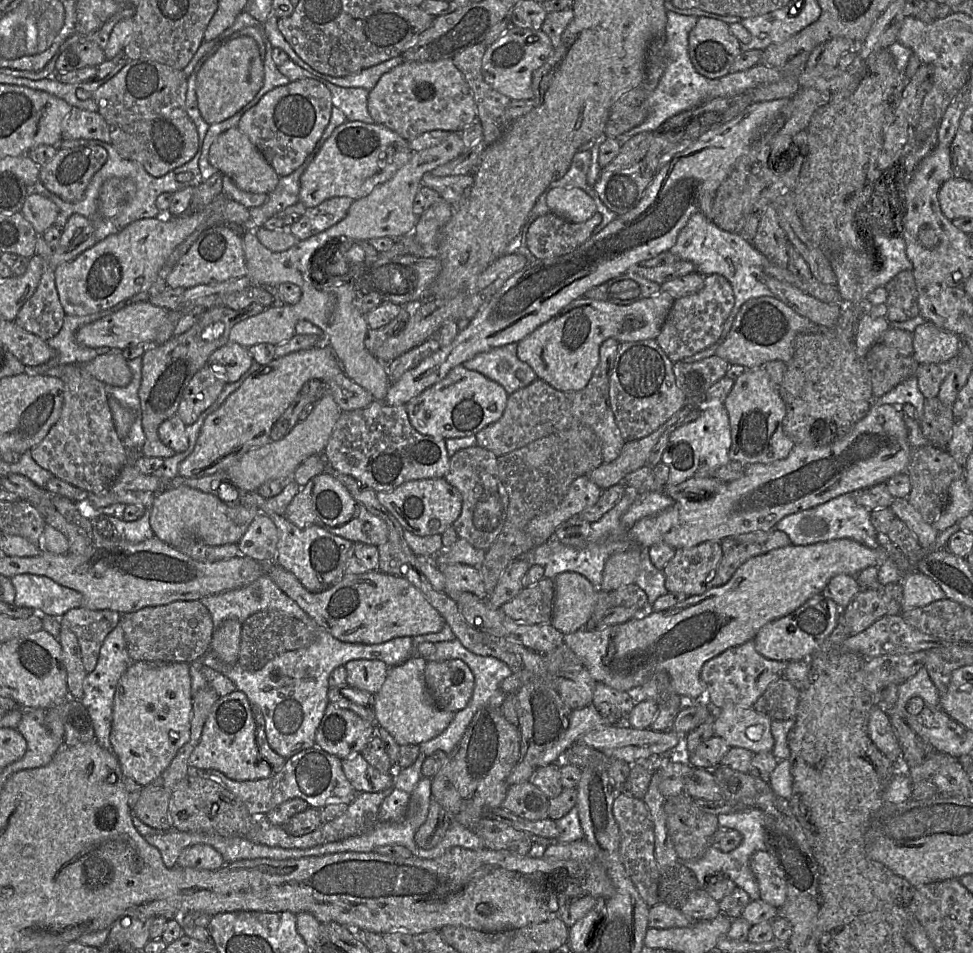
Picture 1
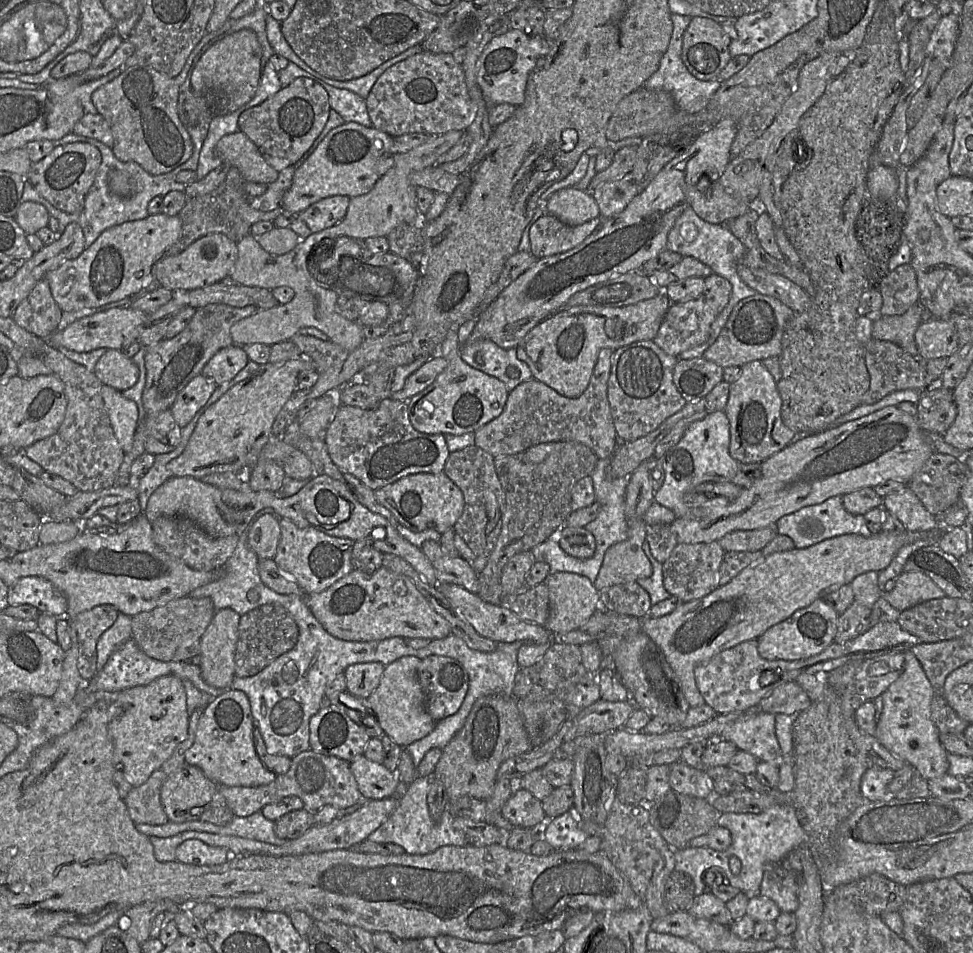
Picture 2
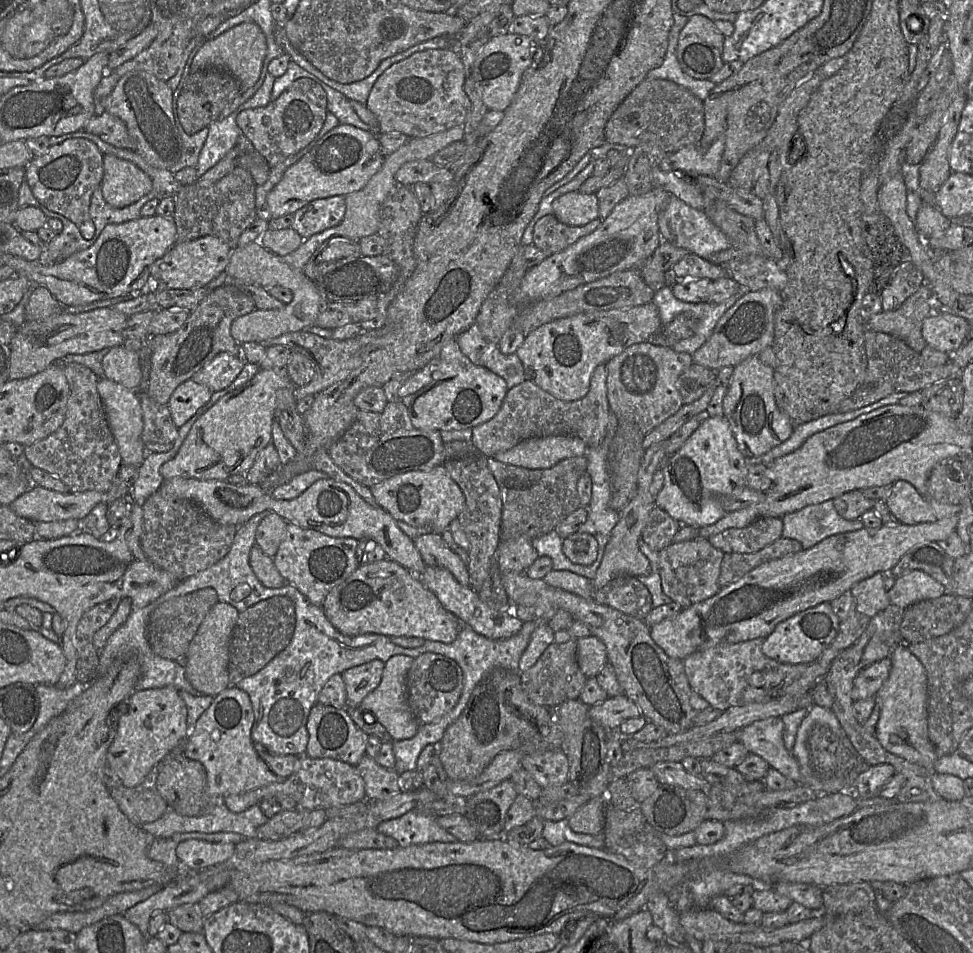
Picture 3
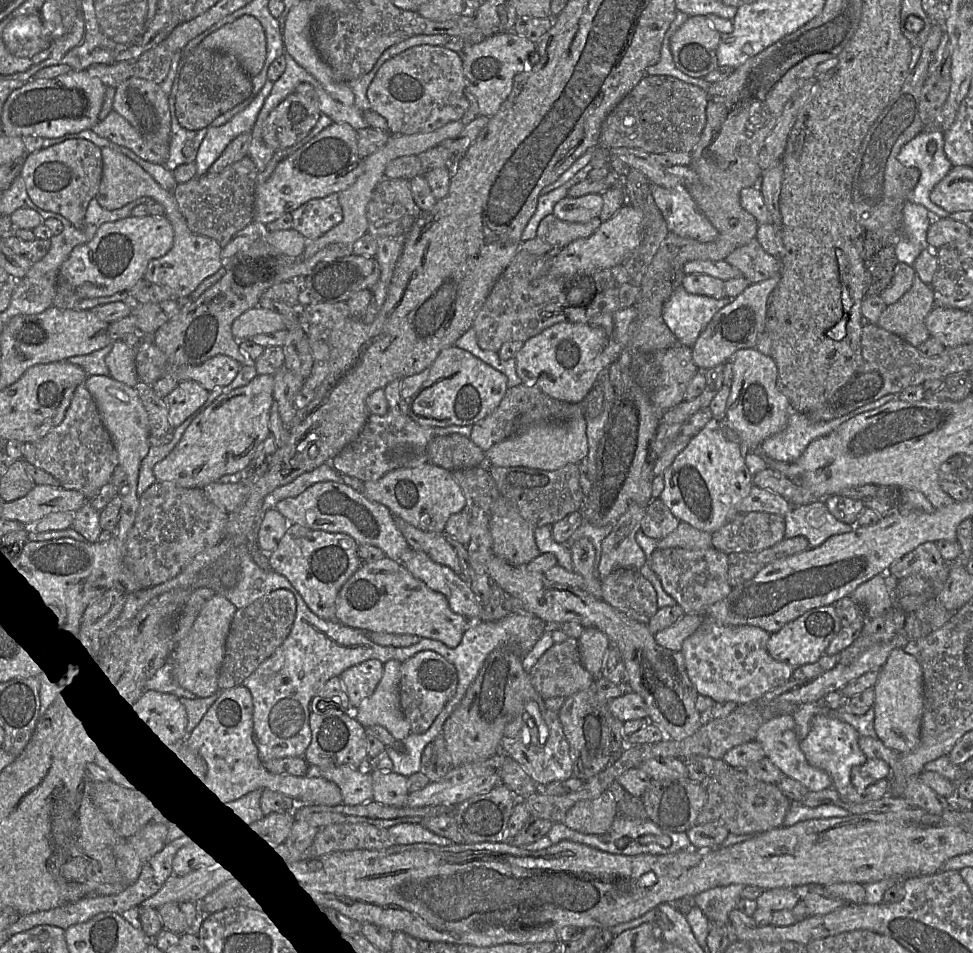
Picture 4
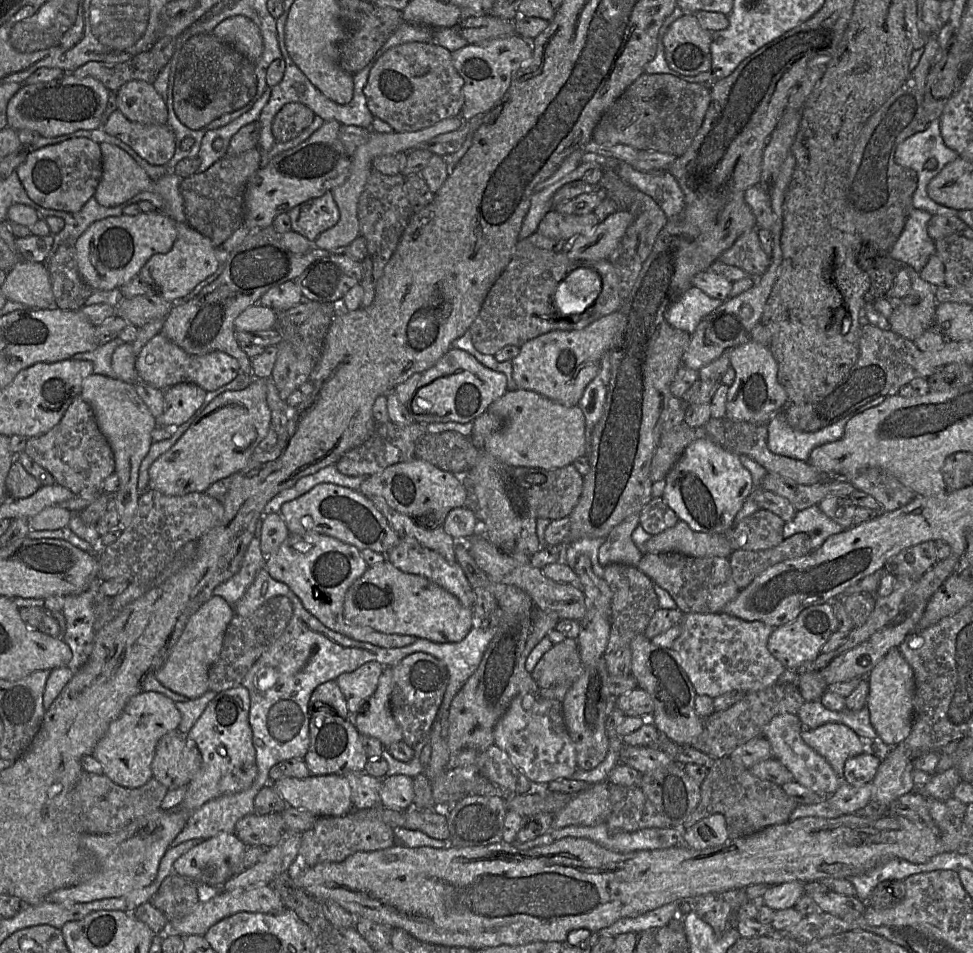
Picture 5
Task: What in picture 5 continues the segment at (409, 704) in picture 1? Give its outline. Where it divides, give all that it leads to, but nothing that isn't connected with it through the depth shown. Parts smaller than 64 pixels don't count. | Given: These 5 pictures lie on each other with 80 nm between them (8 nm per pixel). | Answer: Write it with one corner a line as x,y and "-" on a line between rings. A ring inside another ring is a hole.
384,667
375,692
354,716
358,732
378,739
386,750
392,743
402,740
401,729
390,708
392,677
392,667

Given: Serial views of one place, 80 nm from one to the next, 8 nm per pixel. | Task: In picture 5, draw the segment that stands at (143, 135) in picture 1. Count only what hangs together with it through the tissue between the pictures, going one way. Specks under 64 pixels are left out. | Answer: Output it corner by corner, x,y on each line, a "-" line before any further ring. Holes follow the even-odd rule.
132,80
116,92
117,110
128,120
142,124
166,124
168,110
162,96
150,83

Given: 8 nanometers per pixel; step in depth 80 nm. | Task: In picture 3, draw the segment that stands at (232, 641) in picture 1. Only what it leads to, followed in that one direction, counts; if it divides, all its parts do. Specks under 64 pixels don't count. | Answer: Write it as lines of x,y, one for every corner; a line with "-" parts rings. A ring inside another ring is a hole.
218,601
207,613
189,645
184,658
185,674
200,695
217,696
230,687
229,643
238,616
239,611
235,607

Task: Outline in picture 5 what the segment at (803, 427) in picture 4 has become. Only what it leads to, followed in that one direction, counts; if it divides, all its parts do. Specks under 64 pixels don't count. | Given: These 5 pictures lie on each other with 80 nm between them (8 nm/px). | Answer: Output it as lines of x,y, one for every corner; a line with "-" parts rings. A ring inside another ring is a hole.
880,396
841,420
813,432
793,429
787,423
783,410
779,411
767,423
767,446
775,454
807,461
815,447
839,440
843,436
845,426
850,419
867,409
880,405
885,398
886,396

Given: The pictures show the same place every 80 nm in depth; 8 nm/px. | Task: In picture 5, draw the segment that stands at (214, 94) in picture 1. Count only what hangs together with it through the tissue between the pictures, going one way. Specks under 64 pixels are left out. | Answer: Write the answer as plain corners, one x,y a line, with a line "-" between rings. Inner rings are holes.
237,15
218,24
211,32
231,44
248,60
256,64
263,52
263,38
258,26
248,17

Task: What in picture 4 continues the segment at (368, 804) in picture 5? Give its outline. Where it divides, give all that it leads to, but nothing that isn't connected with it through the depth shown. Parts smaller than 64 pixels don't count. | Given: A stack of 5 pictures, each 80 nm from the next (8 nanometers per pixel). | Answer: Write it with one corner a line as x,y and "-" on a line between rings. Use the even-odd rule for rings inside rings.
348,765
329,768
309,767
308,774
317,774
335,783
340,789
344,805
358,805
372,800
372,780
367,769
355,769

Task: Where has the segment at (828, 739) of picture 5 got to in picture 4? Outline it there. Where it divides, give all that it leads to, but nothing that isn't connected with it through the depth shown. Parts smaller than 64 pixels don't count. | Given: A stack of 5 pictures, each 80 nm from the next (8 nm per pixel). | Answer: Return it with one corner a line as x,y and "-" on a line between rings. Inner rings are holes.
824,714
813,717
808,734
799,741
807,761
814,767
827,772
831,778
832,788
844,793
852,787
850,774
854,766
862,765
867,757
858,744
860,735
849,724

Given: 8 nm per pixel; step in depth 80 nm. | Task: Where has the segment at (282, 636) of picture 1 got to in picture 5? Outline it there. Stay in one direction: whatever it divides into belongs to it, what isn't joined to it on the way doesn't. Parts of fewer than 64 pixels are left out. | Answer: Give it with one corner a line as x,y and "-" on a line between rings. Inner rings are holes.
286,596
270,598
249,616
235,614
225,631
219,657
208,670
208,689
220,693
241,685
259,657
282,634
292,615
292,603

